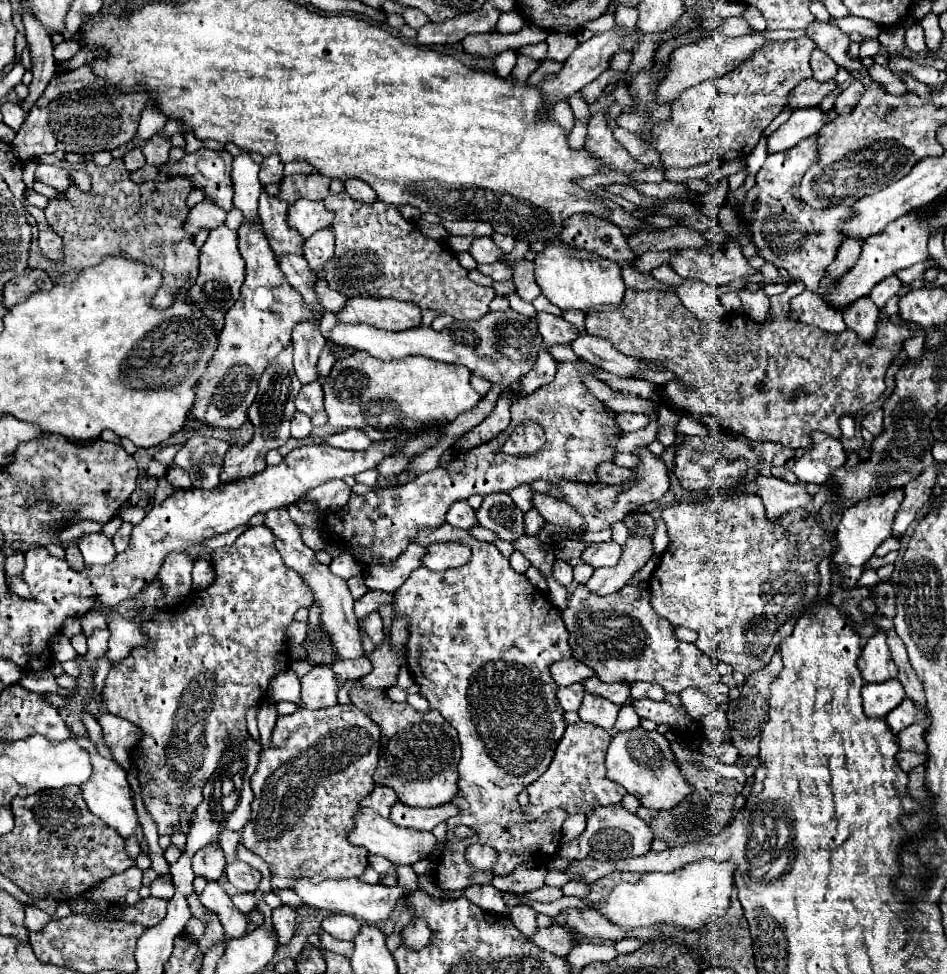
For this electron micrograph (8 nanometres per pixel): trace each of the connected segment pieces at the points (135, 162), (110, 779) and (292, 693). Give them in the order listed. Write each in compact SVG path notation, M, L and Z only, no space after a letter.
M132 149L132 151L128 151L126 155L124 155L124 165L126 165L126 169L132 173L132 171L136 171L136 169L140 169L140 167L144 167L146 165L146 159L144 159L144 155L142 155L142 149Z
M76 737L76 743L80 745L80 749L88 751L90 761L92 761L92 769L94 769L90 779L84 785L80 785L88 809L96 817L104 819L104 823L108 823L112 829L116 829L122 837L134 835L136 833L136 811L134 811L134 805L132 805L132 799L130 799L130 785L126 781L124 769L116 761L102 757L96 751L96 745L88 737Z
M292 669L280 671L276 677L270 679L268 685L268 697L272 701L292 701L298 703L300 701L300 681L298 675Z

